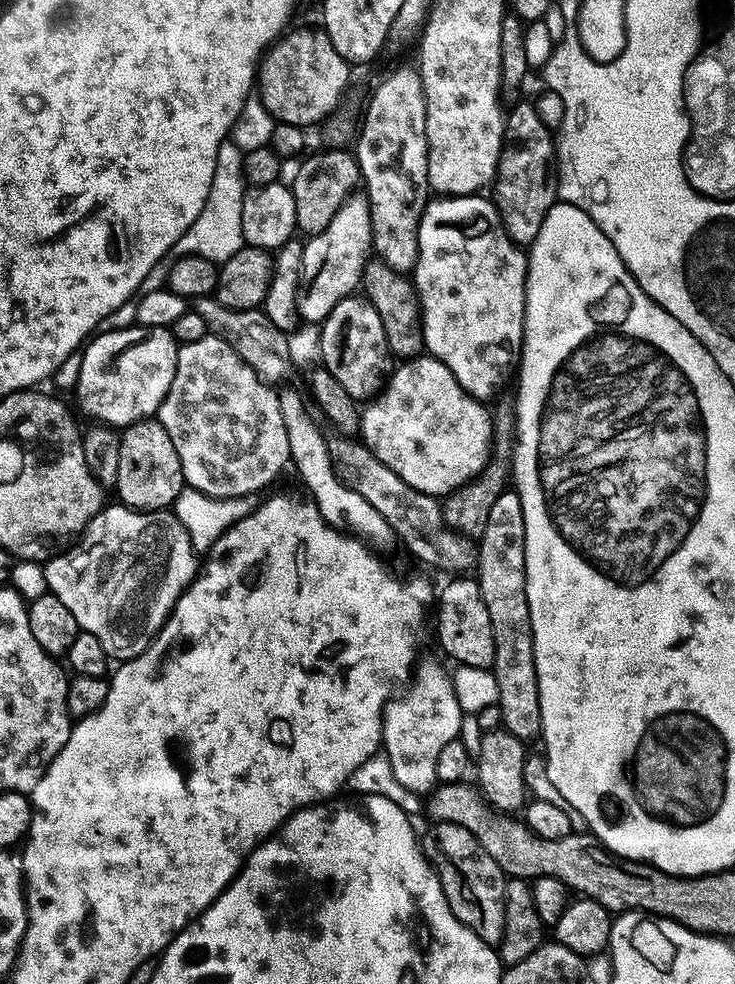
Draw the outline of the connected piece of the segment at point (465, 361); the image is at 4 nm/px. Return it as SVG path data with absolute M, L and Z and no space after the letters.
M451 194L441 195L439 198L429 199L428 205L424 207L424 213L420 219L418 230L418 258L414 269L414 283L416 293L420 295L420 312L424 316L424 346L434 357L440 360L452 371L454 378L475 400L488 402L488 399L496 392L496 387L504 380L508 367L513 367L517 359L520 346L524 342L524 299L526 298L526 278L528 277L528 258L525 249L516 244L506 234L504 223L500 217L500 211L496 209L491 199L483 200L480 194L471 196L454 196Z

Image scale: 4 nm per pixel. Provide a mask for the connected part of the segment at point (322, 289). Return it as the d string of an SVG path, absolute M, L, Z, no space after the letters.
M353 194L348 197L342 210L334 214L330 226L326 226L322 234L307 237L300 259L300 281L296 291L297 317L313 326L323 324L338 302L353 295L361 287L364 265L372 249L372 223L367 195Z

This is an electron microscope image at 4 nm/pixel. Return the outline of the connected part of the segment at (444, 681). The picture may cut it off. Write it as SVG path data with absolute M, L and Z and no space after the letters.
M421 663L415 671L412 692L406 696L393 699L384 710L383 755L388 757L390 766L394 766L394 778L406 786L406 790L417 794L428 794L437 787L436 771L438 770L438 754L451 740L461 735L460 727L466 720L465 712L458 706L458 698L454 694L451 675L443 672L436 664Z

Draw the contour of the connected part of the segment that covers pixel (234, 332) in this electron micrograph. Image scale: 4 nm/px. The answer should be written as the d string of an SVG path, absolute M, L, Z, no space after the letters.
M201 298L195 301L195 311L206 318L206 326L213 336L221 336L237 354L258 374L264 383L280 386L280 383L292 372L292 348L288 345L289 337L262 310L234 310L219 304L214 298Z

